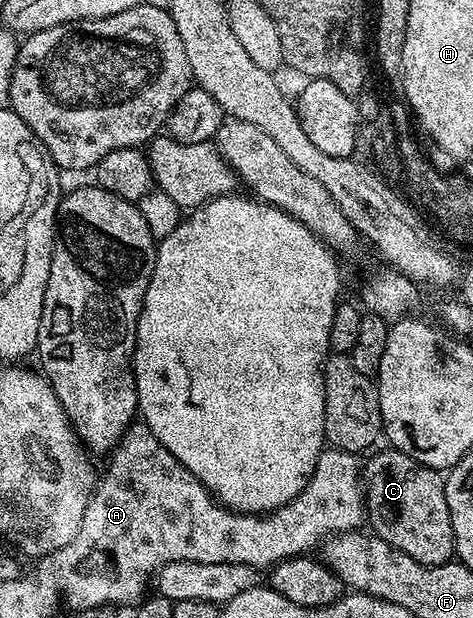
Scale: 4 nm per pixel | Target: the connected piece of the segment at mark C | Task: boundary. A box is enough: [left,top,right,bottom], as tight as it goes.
[365,449,455,566]

